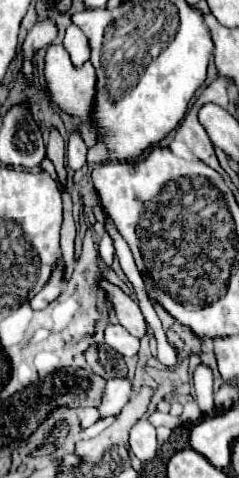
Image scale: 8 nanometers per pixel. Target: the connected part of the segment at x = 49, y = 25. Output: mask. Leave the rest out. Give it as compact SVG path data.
M44 17L44 19L38 19L32 29L28 31L24 43L22 43L22 51L24 51L24 73L30 75L32 71L32 63L30 63L30 57L34 51L38 51L40 47L44 45L50 45L58 35L58 27L56 27L56 21L54 17Z

